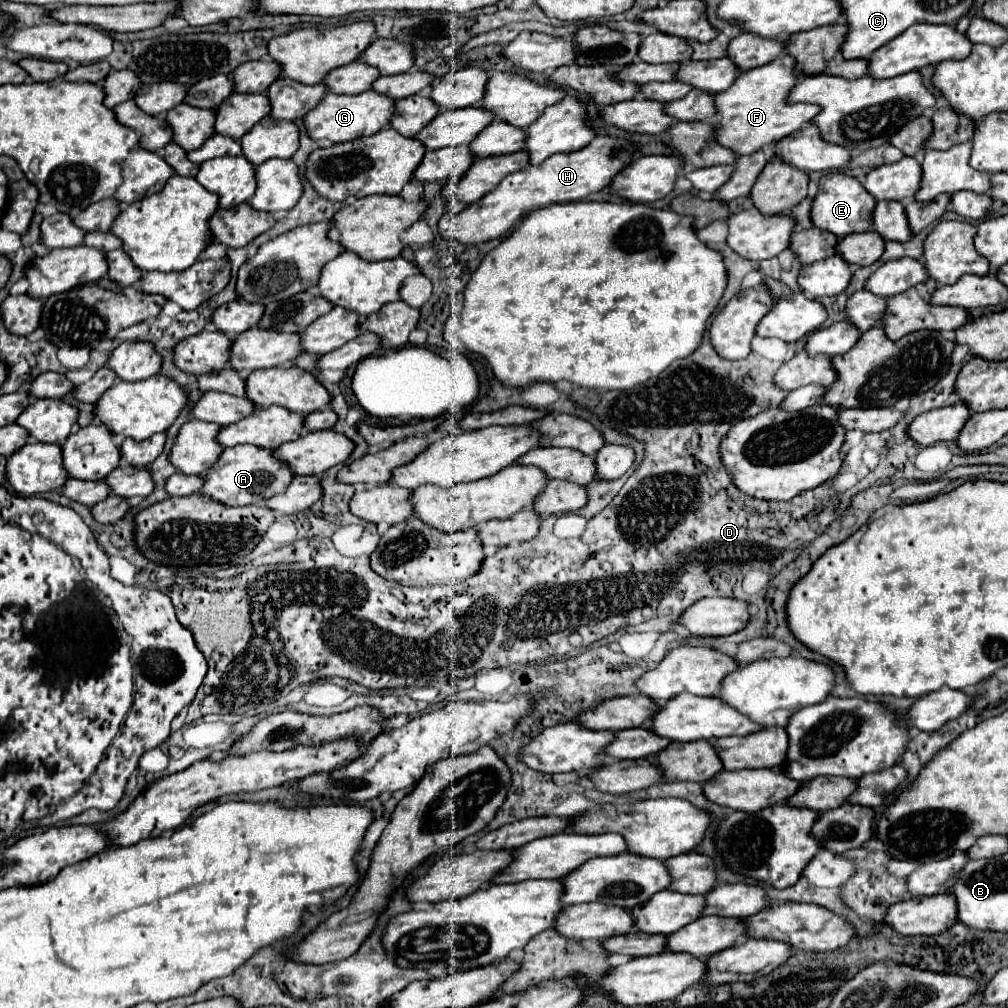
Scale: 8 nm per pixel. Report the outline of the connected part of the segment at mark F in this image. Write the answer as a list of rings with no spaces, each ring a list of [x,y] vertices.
[[[787,53],[763,67],[755,67],[739,75],[727,91],[715,95],[715,115],[719,119],[715,123],[715,141],[731,149],[735,155],[751,155],[753,151],[775,143],[775,139],[783,139],[783,135],[789,135],[805,123],[811,123],[811,119],[819,113],[819,107],[805,103],[789,105],[785,101],[791,91],[789,87],[795,83],[795,59]]]

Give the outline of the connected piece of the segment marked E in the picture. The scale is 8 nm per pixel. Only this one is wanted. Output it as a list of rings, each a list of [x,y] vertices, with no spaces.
[[[827,173],[819,181],[819,193],[813,197],[809,217],[815,227],[829,231],[841,239],[849,233],[869,231],[873,207],[875,207],[875,199],[865,191],[865,187],[855,177],[845,173]]]

